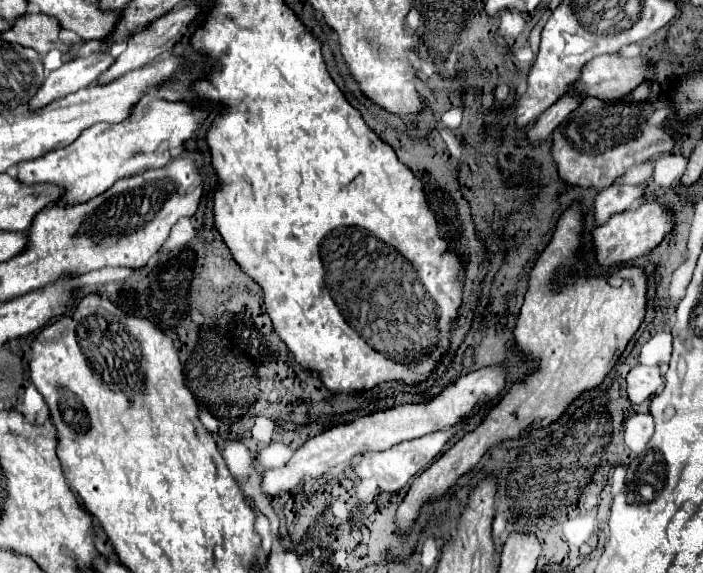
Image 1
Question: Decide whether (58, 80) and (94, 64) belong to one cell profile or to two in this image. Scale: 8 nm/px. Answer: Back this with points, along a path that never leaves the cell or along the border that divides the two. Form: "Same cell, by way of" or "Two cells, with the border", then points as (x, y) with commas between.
Same cell, by way of (91, 61)

